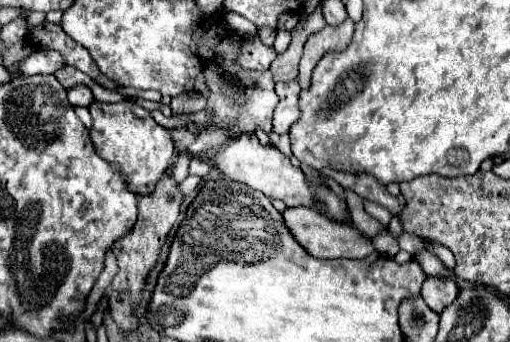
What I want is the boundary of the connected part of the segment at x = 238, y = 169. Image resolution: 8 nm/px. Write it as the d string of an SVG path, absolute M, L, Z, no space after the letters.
M241 135L241 137L237 137L235 141L229 141L227 145L225 145L225 149L221 151L221 153L217 153L217 151L205 151L205 153L201 153L199 155L203 161L207 161L209 165L215 165L227 179L233 179L233 181L241 181L241 183L245 183L245 185L249 185L249 187L253 187L253 189L257 189L257 191L261 191L261 193L265 193L267 197L271 197L271 199L281 199L287 207L297 207L297 205L307 205L307 207L313 207L313 193L317 193L323 201L325 201L325 209L319 209L319 211L325 211L325 213L329 213L331 215L331 219L335 219L335 221L343 221L343 223L351 223L349 219L345 219L345 203L329 189L329 187L317 187L317 189L311 189L309 185L307 185L307 181L305 181L305 175L301 173L301 169L297 169L297 167L293 167L291 165L291 161L289 161L289 157L285 157L277 147L263 147L259 141L257 141L257 137L255 135Z

